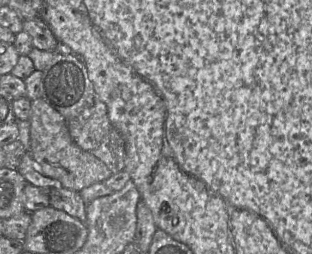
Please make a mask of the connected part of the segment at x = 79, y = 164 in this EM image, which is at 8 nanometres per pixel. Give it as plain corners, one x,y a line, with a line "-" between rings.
42,97
32,100
29,123
29,152
45,176
59,181
65,188
80,192
95,183
106,181
112,175
106,164
75,144
65,118

